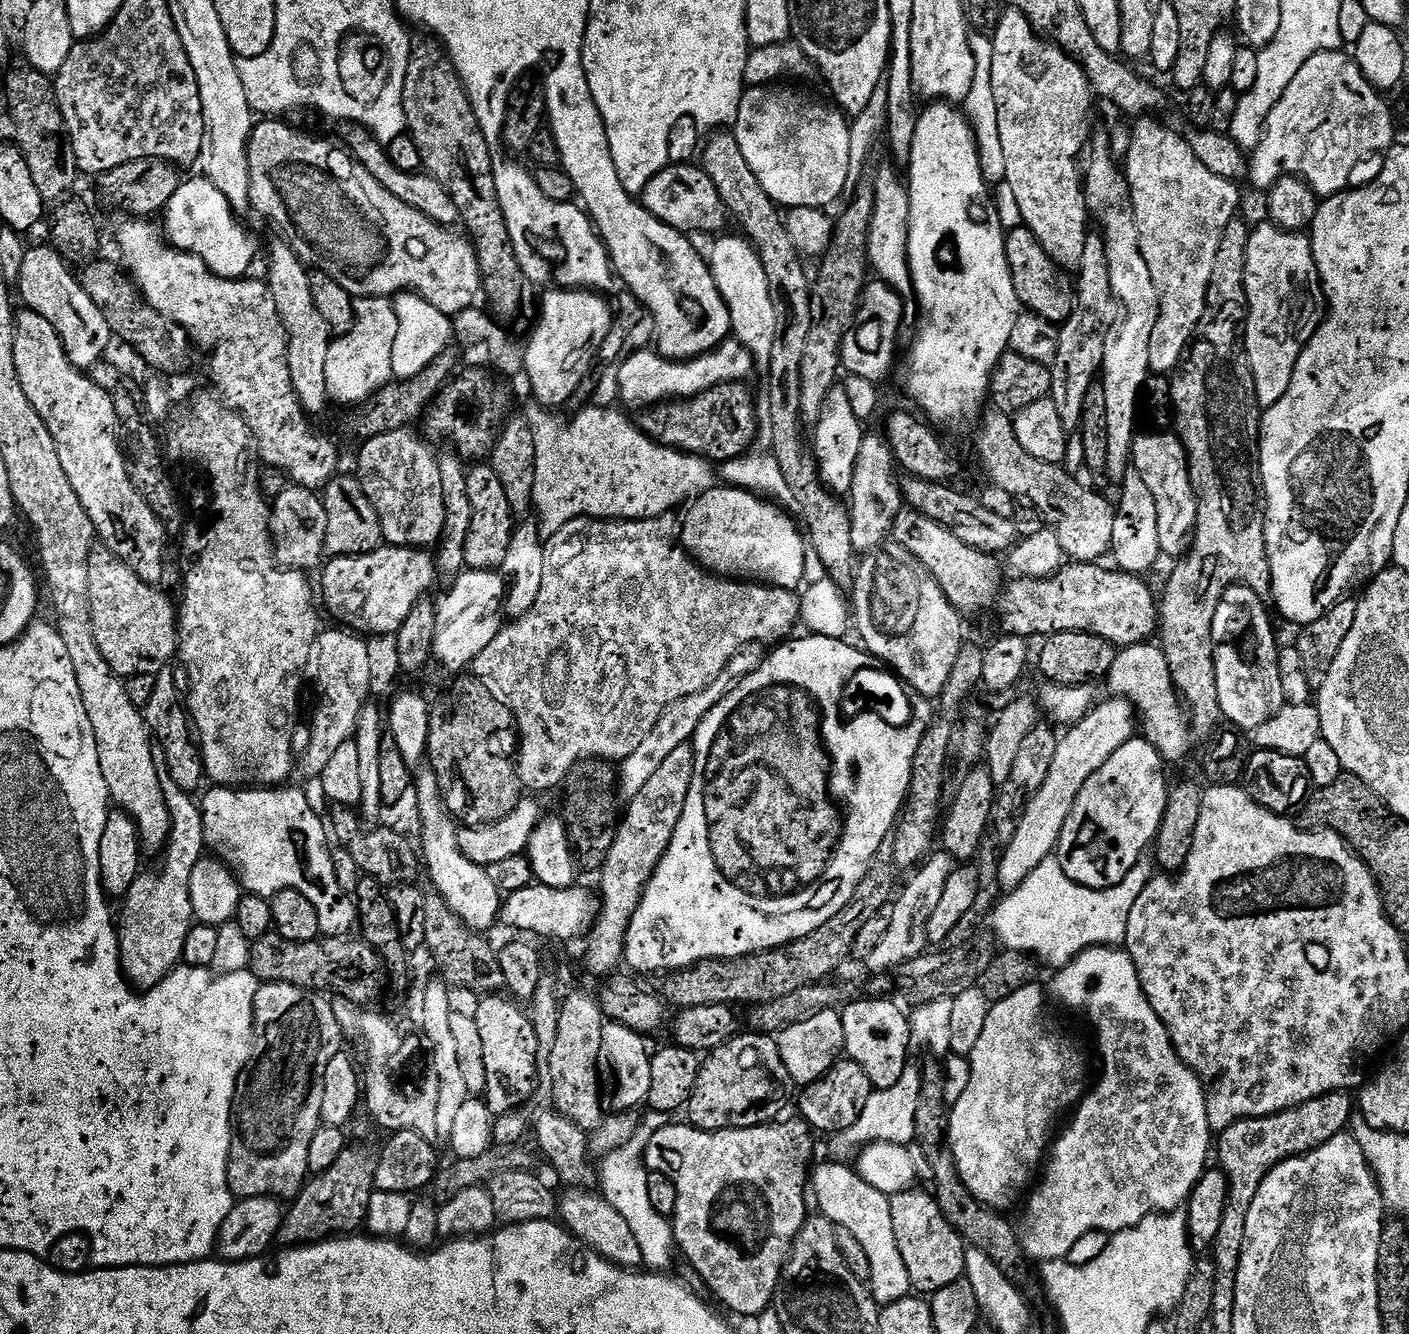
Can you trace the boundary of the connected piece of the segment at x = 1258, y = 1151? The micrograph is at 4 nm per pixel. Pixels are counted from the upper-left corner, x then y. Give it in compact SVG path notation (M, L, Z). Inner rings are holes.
M1345 1090L1331 1092L1297 1107L1276 1112L1272 1116L1253 1116L1250 1120L1235 1120L1226 1131L1219 1133L1220 1163L1218 1164L1228 1178L1228 1198L1224 1216L1221 1219L1221 1233L1230 1234L1230 1232L1239 1233L1241 1231L1250 1202L1254 1202L1254 1194L1258 1194L1258 1186L1262 1186L1262 1182L1268 1177L1268 1172L1272 1168L1277 1168L1282 1161L1290 1160L1293 1156L1303 1156L1305 1152L1312 1152L1318 1146L1330 1142L1330 1138L1341 1135L1349 1127L1349 1120L1353 1116L1354 1096L1351 1091Z

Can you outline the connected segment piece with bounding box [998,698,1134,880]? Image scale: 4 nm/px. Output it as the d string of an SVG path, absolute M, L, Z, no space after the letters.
M1111 698L1105 704L1097 703L1084 720L1078 721L1061 735L1057 742L1057 750L1054 753L1053 762L1050 763L1049 773L1040 789L1033 793L1030 799L1024 804L1022 813L1024 817L1016 824L1016 833L1012 836L1012 841L1008 844L1008 849L1004 852L1004 857L1000 860L998 876L1003 880L1025 880L1031 872L1038 867L1039 863L1052 855L1054 849L1060 842L1060 831L1062 826L1066 826L1066 818L1070 810L1074 810L1074 802L1078 798L1078 790L1086 786L1086 778L1094 774L1128 740L1133 739L1132 720L1134 724L1134 709L1127 700L1123 698Z

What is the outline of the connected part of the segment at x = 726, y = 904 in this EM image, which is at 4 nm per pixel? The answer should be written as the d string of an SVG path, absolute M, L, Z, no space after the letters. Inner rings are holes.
M691 781L690 794L686 798L682 818L678 818L674 838L666 854L660 859L656 873L648 883L644 897L641 898L638 910L634 914L636 924L640 924L640 960L632 960L632 963L627 966L633 973L672 974L677 970L687 970L695 964L702 964L706 960L735 962L746 956L781 948L784 944L792 943L793 940L800 940L800 924L768 924L768 920L748 920L748 908L744 908L744 900L740 900L740 896L736 896L732 886L728 886L714 870L704 840L706 822L702 820L704 820L704 806L700 796L700 786Z

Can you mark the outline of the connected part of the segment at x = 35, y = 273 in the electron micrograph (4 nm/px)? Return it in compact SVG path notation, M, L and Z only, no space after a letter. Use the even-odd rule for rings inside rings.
M51 245L29 247L23 258L21 274L18 277L22 304L29 310L44 316L59 334L64 348L70 348L74 334L82 324L96 322L98 309L88 296L83 283L70 274L70 267L61 254Z

